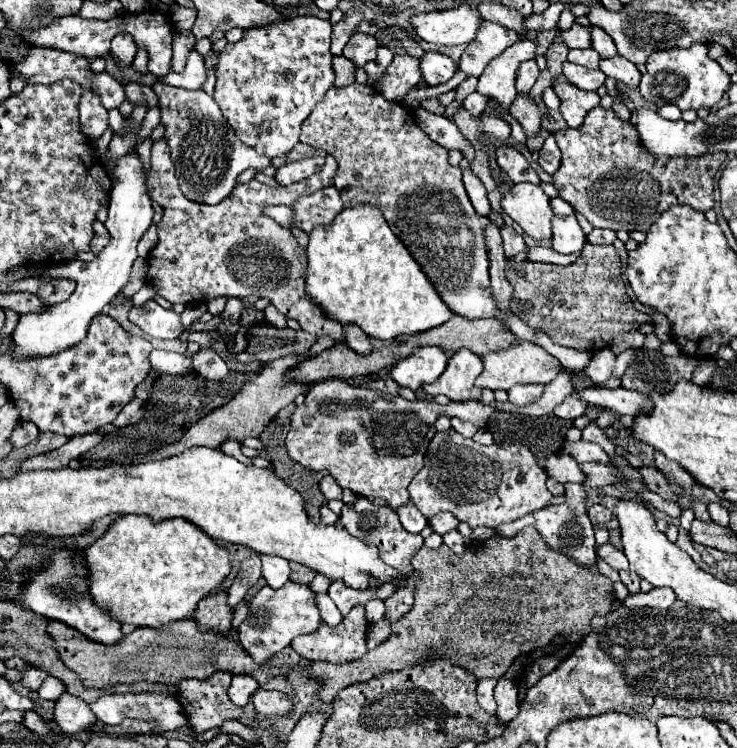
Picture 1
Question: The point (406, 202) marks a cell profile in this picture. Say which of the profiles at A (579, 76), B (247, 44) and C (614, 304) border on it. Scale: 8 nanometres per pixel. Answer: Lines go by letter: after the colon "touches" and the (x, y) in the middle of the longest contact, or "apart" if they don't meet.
A: apart
B: touches (311, 112)
C: touches (521, 320)

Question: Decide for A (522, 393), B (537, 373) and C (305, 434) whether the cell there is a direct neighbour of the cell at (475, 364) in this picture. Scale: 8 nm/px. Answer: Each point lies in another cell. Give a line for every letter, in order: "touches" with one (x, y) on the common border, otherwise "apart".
A: apart
B: touches (479, 373)
C: touches (465, 400)

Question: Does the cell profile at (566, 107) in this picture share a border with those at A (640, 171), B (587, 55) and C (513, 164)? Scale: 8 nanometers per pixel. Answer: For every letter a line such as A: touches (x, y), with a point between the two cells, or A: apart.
A: touches (584, 117)
B: apart
C: apart

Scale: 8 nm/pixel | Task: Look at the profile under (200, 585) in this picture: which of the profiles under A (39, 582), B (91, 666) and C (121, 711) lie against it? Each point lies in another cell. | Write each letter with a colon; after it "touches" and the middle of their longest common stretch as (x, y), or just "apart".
A: touches (92, 597)
B: touches (163, 624)
C: apart

